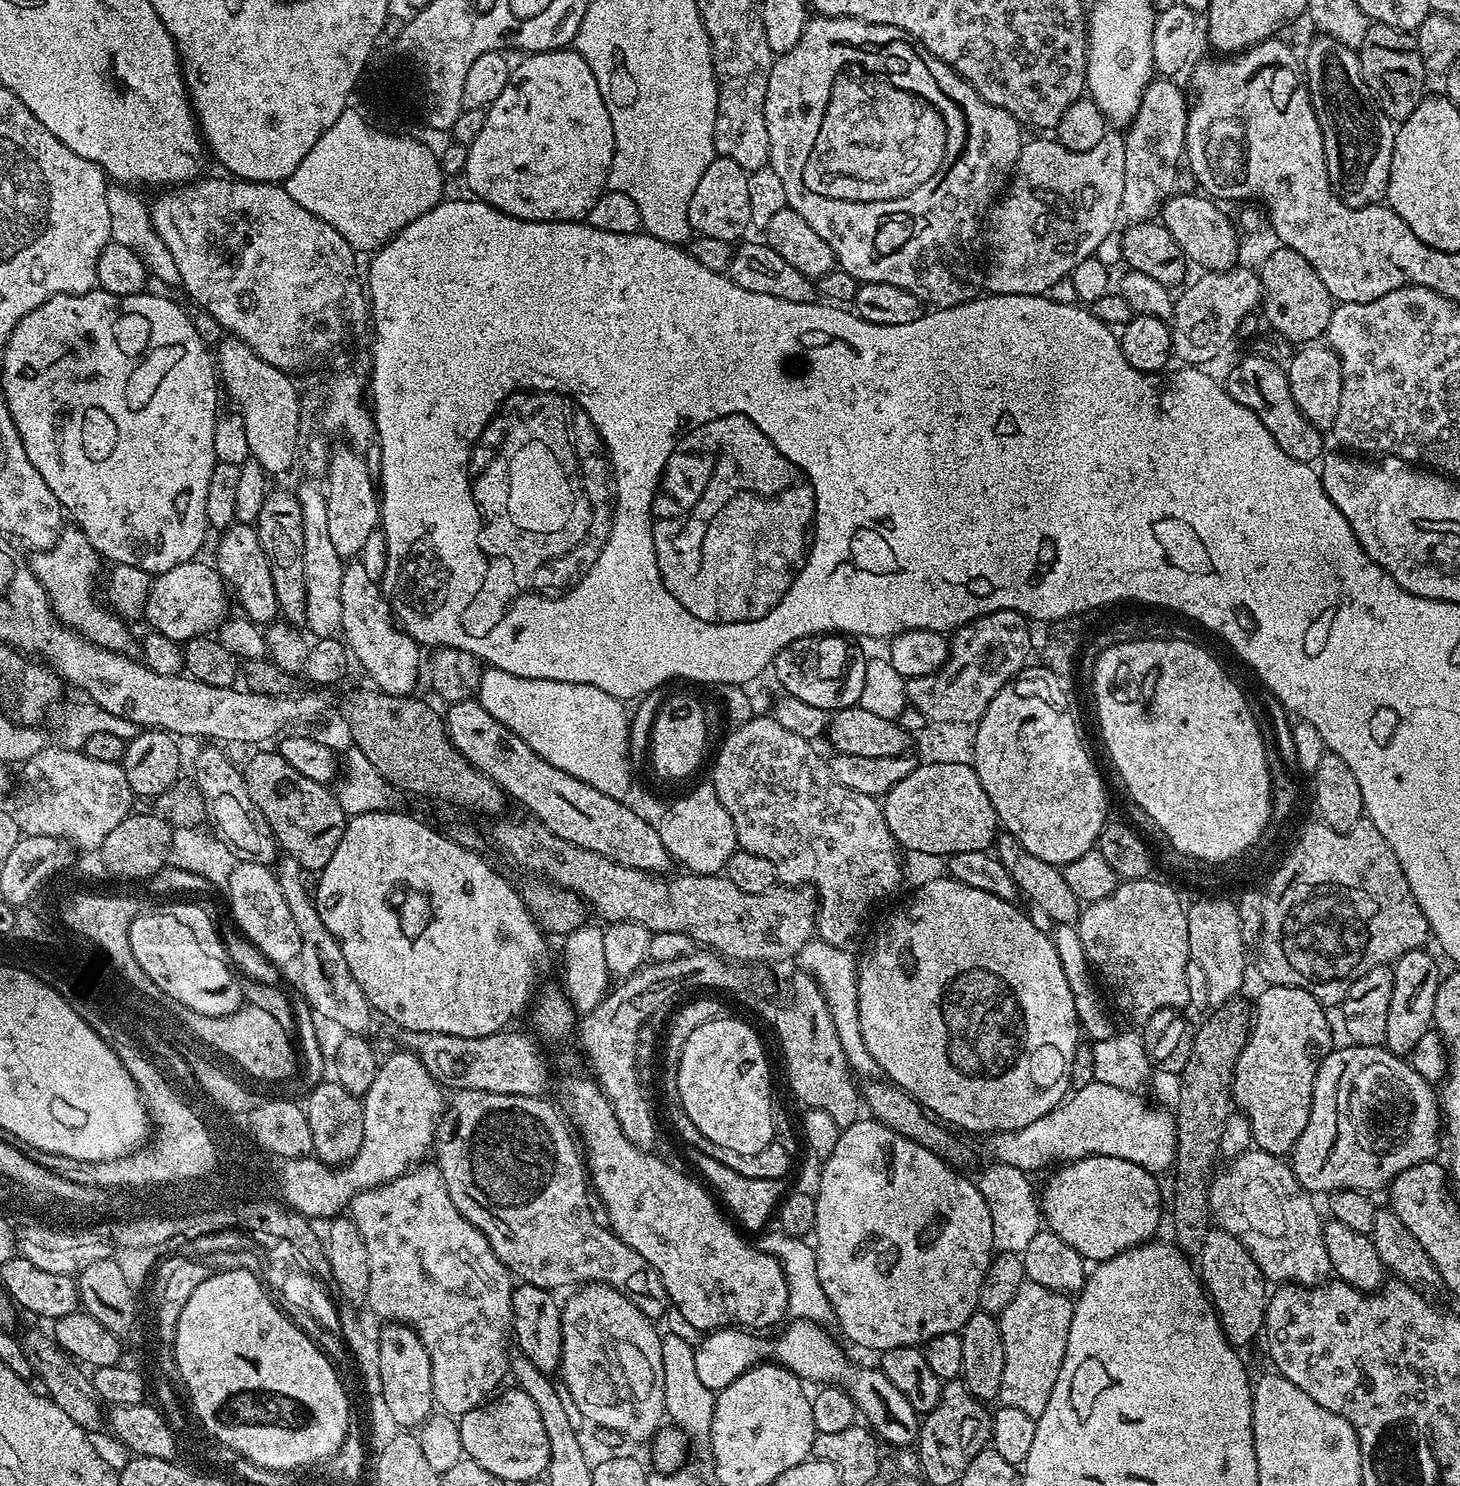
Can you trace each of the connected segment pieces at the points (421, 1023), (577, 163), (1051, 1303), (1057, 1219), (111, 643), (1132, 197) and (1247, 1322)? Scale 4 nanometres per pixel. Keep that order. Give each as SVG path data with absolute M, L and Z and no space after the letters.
M393 810L390 812L367 812L366 814L358 814L357 816L351 817L347 821L345 826L345 832L342 834L341 841L338 842L337 849L334 850L333 857L330 858L330 862L327 862L326 866L318 872L318 878L320 881L317 882L316 888L314 886L314 901L316 903L316 908L318 914L321 915L322 922L326 924L326 928L330 930L330 934L339 942L342 950L342 954L345 955L346 964L350 968L351 974L358 982L358 986L363 990L365 997L367 998L369 1004L375 1011L381 1012L388 1020L393 1020L397 1024L397 1029L406 1032L433 1032L434 1034L454 1034L458 1038L482 1038L486 1034L494 1034L495 1032L503 1032L509 1027L508 1024L524 1007L527 1009L529 1007L530 1001L534 996L534 989L537 987L536 975L540 972L540 967L544 964L544 955L548 952L548 944L544 939L546 939L545 933L542 931L539 924L533 916L528 912L528 907L524 905L523 895L498 872L495 872L486 861L480 857L481 853L479 851L473 850L471 848L464 848L458 842L454 842L451 835L445 834L444 836L440 832L435 832L428 824L423 824L420 820L415 820L412 816L407 816L406 813L400 812L401 810Z
M571 47L557 48L555 52L533 52L523 57L520 65L513 67L508 73L506 90L494 98L494 102L488 105L482 130L478 138L467 145L468 157L462 171L463 178L468 179L468 188L473 197L486 201L498 211L504 212L507 216L513 216L519 220L570 220L580 222L585 219L591 207L598 202L599 198L608 188L608 171L612 165L612 159L616 153L614 142L614 126L610 122L610 114L606 110L606 102L602 102L602 90L598 90L598 82L590 66L586 66L586 58L582 58L579 52Z
M1025 1282L1018 1294L1014 1294L1010 1306L998 1313L1002 1350L1006 1358L998 1397L1001 1405L1014 1406L1014 1410L1023 1410L1035 1417L1046 1410L1054 1382L1058 1382L1058 1370L1062 1370L1062 1358L1066 1358L1066 1338L1070 1338L1073 1303L1071 1295Z
M1083 1156L1080 1160L1073 1160L1065 1163L1052 1177L1048 1180L1048 1185L1044 1188L1044 1193L1039 1193L1040 1210L1042 1213L1043 1223L1046 1225L1047 1231L1058 1234L1058 1238L1062 1238L1062 1242L1066 1242L1070 1246L1074 1246L1074 1250L1078 1250L1078 1254L1084 1257L1088 1262L1099 1262L1101 1260L1109 1260L1118 1254L1122 1254L1131 1248L1137 1248L1139 1244L1147 1244L1157 1235L1156 1232L1160 1228L1160 1188L1156 1185L1157 1177L1153 1173L1147 1172L1141 1164L1134 1162L1126 1162L1126 1158L1110 1158L1109 1156Z
M75 526L65 527L58 538L58 542L54 542L54 546L33 551L31 555L32 573L36 575L38 582L46 590L48 601L52 607L52 613L64 623L66 628L72 628L76 632L79 632L80 635L86 637L90 642L94 642L98 647L105 648L111 652L128 654L133 651L132 632L124 625L127 623L111 607L105 606L103 603L100 605L96 601L96 592L92 587L96 584L96 575L100 572L102 557L90 546L86 534L82 534L80 529Z
M1153 78L1142 94L1138 114L1123 133L1126 150L1126 174L1120 211L1132 222L1153 219L1163 209L1164 201L1175 193L1175 174L1182 164L1186 122L1188 121L1189 101L1184 100L1184 92L1172 78Z
M1219 1226L1209 1227L1198 1259L1198 1275L1205 1292L1212 1300L1212 1305L1216 1308L1226 1338L1233 1346L1250 1343L1256 1335L1264 1332L1264 1319L1270 1295L1269 1285L1258 1262L1254 1262L1246 1246L1242 1246L1242 1242L1234 1238L1234 1234Z

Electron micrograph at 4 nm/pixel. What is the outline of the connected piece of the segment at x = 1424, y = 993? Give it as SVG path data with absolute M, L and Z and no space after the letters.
M1415 948L1395 961L1392 968L1394 990L1390 994L1390 1011L1386 1013L1386 1038L1383 1047L1396 1056L1411 1057L1422 1034L1433 1031L1434 998L1442 979L1442 971L1434 957L1424 948Z

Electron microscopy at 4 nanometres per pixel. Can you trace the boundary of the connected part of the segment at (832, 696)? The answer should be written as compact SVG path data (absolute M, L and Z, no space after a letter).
M844 634L807 636L790 642L790 646L783 648L774 661L777 682L787 695L802 698L802 702L810 702L810 706L818 706L824 714L857 707L862 682L866 682L868 660L851 643L855 644Z

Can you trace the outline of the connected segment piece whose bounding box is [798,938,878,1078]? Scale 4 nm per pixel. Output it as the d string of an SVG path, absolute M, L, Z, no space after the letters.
M813 938L802 946L798 957L799 971L807 972L815 978L822 994L826 998L826 1006L830 1006L830 1014L834 1018L834 1030L838 1030L838 1042L842 1042L842 1054L846 1054L849 1069L858 1072L863 1078L877 1075L878 1069L870 1050L866 1050L866 1042L862 1042L862 1024L858 1018L858 994L856 993L857 961L843 947L827 944L825 940Z

